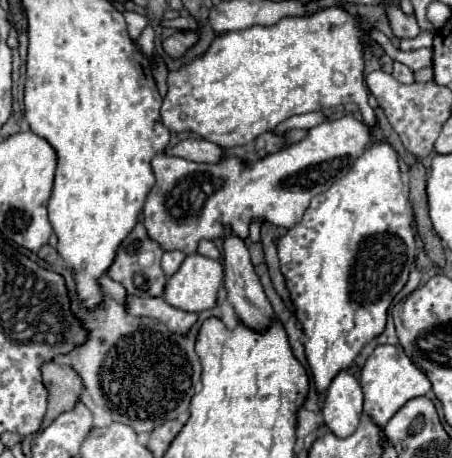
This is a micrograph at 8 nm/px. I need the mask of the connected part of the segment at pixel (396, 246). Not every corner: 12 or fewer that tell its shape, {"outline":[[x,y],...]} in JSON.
{"outline":[[389,141],[279,239],[321,399],[417,253]]}

